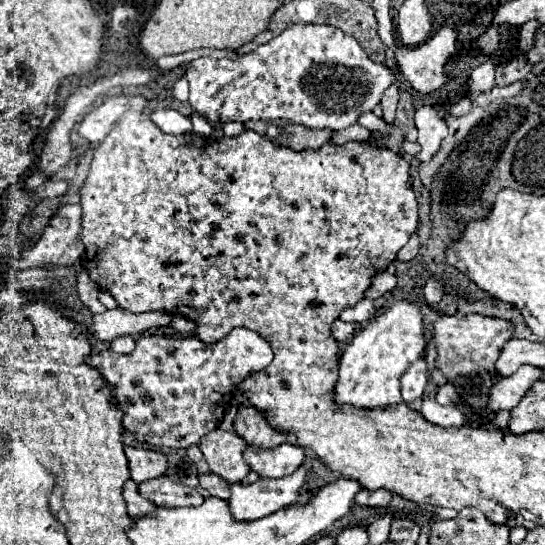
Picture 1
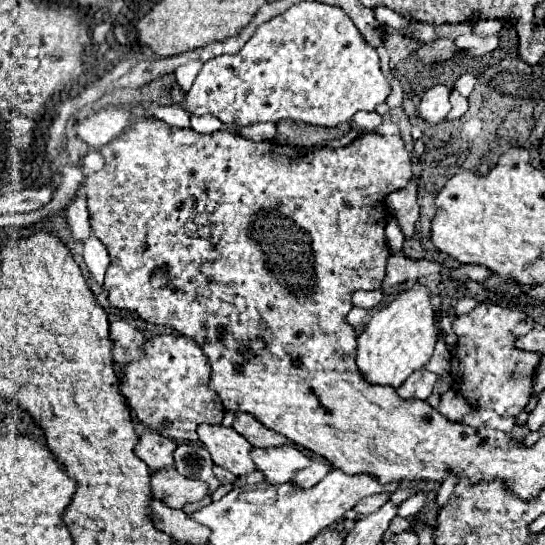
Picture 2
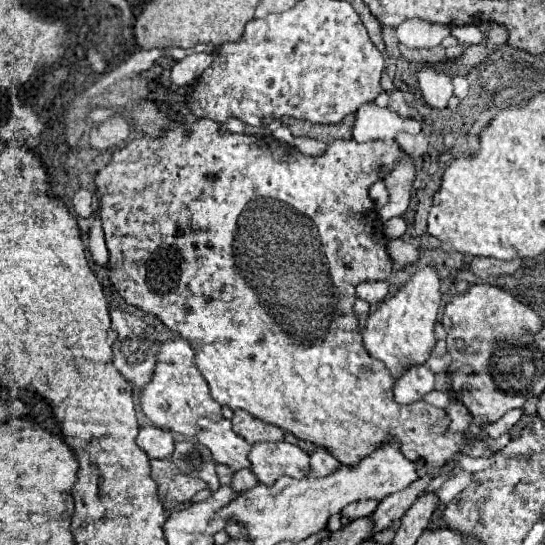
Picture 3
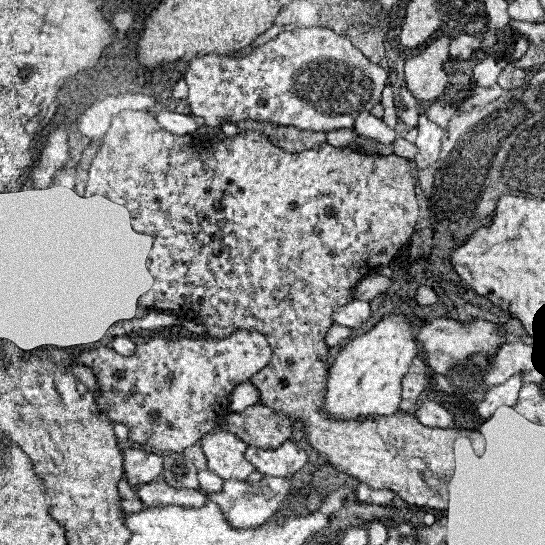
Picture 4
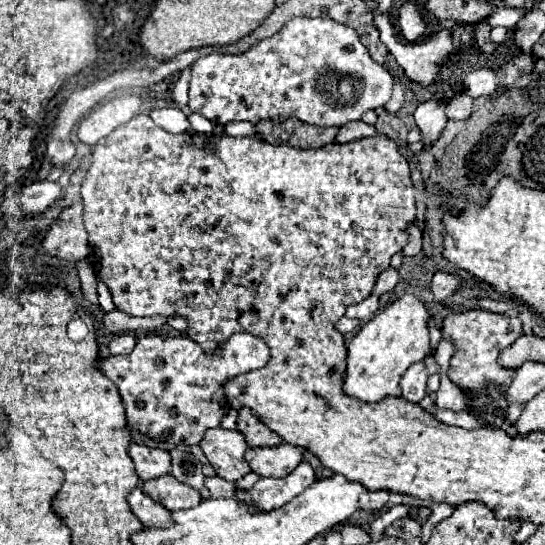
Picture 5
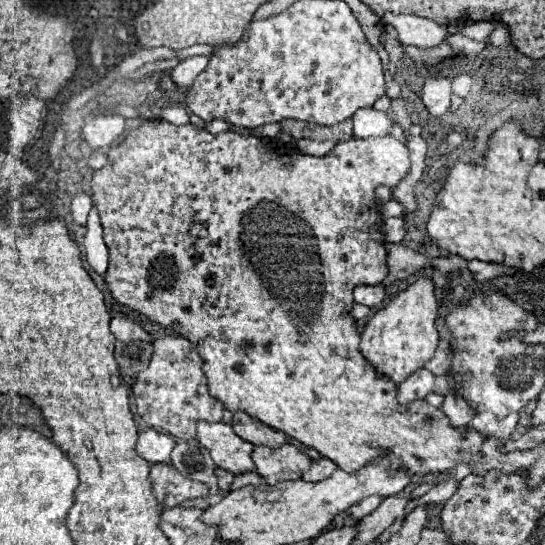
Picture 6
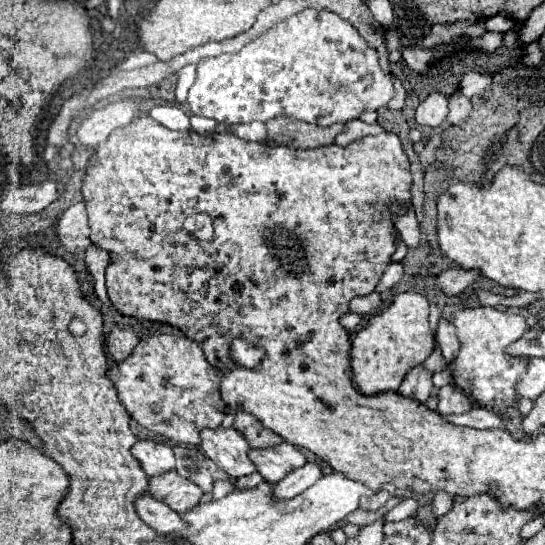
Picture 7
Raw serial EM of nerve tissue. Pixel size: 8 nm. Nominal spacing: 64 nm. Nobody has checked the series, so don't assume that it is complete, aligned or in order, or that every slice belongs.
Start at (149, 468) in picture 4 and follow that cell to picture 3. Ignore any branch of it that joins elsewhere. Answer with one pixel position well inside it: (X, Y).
(157, 443)

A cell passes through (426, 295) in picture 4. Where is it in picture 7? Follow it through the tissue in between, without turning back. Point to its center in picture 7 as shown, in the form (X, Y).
(452, 282)

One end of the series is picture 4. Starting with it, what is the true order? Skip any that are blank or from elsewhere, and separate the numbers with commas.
4, 1, 5, 7, 2, 6, 3

